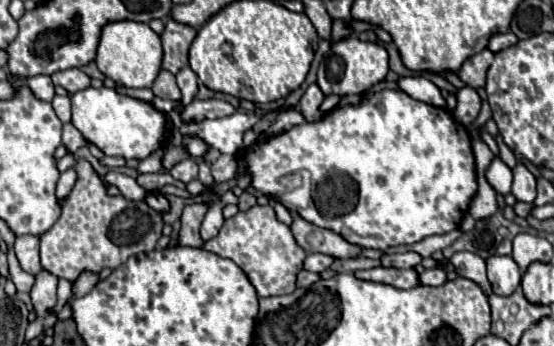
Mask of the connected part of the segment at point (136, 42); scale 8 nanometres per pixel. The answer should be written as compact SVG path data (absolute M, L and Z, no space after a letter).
M119 21L103 29L95 63L105 77L117 83L117 87L151 89L153 81L161 71L161 59L163 59L161 39L157 33L153 33L153 29L149 29L149 25L135 23L135 21Z

